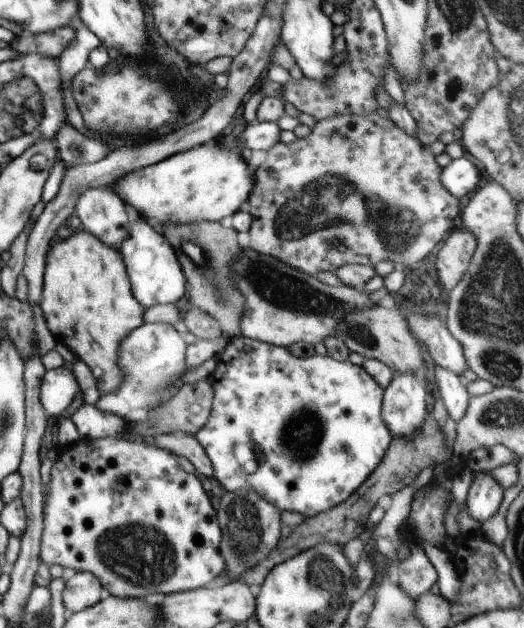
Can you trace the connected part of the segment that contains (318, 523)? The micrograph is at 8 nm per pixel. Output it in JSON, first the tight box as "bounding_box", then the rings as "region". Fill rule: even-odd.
{"bounding_box":[239,415,453,586],"region":[[[430,415],[425,420],[423,428],[417,430],[413,438],[393,437],[383,460],[381,460],[381,464],[373,470],[367,477],[367,480],[347,500],[334,506],[331,510],[320,512],[311,518],[305,519],[304,522],[292,530],[292,533],[286,539],[279,541],[279,544],[273,548],[269,556],[265,557],[265,560],[259,562],[257,566],[245,570],[241,574],[239,581],[261,586],[265,582],[267,573],[274,566],[293,558],[293,556],[297,556],[299,552],[313,548],[313,546],[317,546],[321,542],[331,542],[343,546],[354,538],[359,537],[366,529],[369,513],[376,506],[377,500],[381,496],[385,496],[385,494],[393,496],[393,494],[402,490],[405,486],[409,486],[417,478],[421,470],[428,467],[434,468],[439,462],[447,462],[449,458],[452,458],[453,452],[445,448],[443,437],[441,426]]]}

